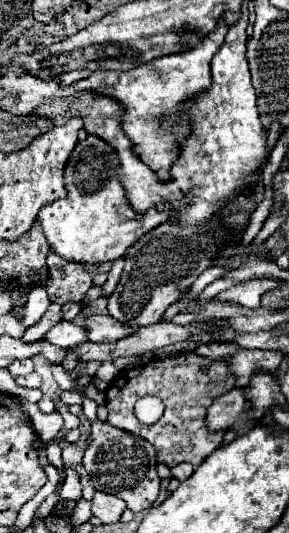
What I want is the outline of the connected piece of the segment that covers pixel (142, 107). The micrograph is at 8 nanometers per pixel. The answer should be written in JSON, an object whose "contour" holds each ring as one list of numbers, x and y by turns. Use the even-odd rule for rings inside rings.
{"contour":[[219,19,217,27,199,45,181,55,157,57,131,71,105,71,101,95,109,95,123,103,123,131,133,143,135,155,147,163,161,181,171,179,171,167,177,161,183,141,193,133,193,119,187,115,187,107,193,97,211,87,211,59,221,49,227,29,225,21]]}

